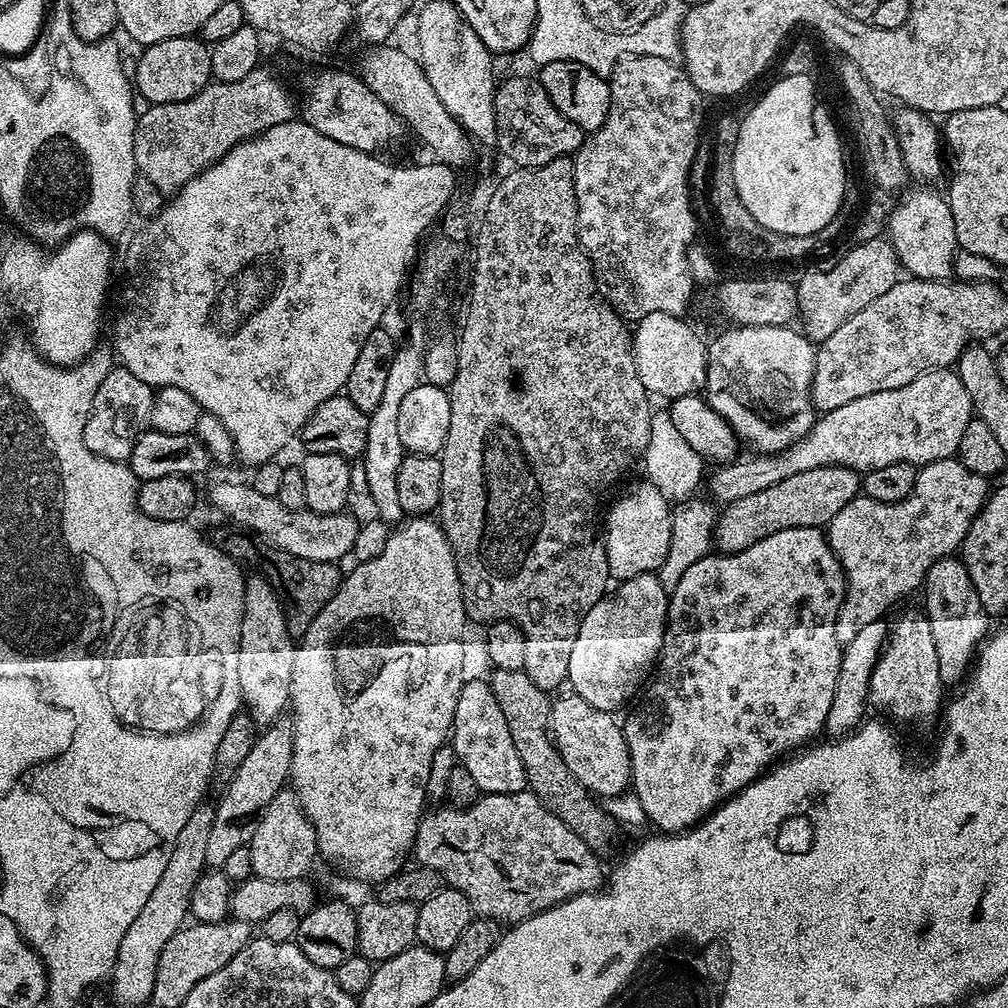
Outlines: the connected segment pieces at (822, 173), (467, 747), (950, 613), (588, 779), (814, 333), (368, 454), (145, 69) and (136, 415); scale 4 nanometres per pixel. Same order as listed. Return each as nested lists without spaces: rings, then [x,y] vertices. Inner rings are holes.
[[[792,76],[779,77],[777,84],[772,84],[764,92],[764,97],[749,110],[743,113],[740,121],[740,133],[738,142],[734,146],[734,186],[738,186],[738,198],[742,198],[747,210],[754,218],[769,230],[778,231],[786,235],[810,235],[816,231],[822,230],[824,226],[831,223],[837,215],[842,212],[840,203],[844,200],[844,148],[840,145],[840,136],[836,133],[836,124],[828,117],[826,109],[820,105],[820,100],[816,97],[816,88],[812,85],[813,77],[809,76]]]
[[[465,679],[454,706],[450,743],[459,767],[470,770],[481,793],[510,794],[527,789],[526,770],[523,769],[519,754],[514,750],[506,717],[502,714],[502,707],[495,700],[491,683],[487,679]]]
[[[955,555],[946,556],[943,560],[934,562],[922,588],[923,591],[928,591],[924,604],[928,607],[926,619],[934,634],[934,650],[938,650],[938,670],[942,674],[945,685],[952,686],[958,683],[967,672],[969,675],[989,635],[990,614],[982,606],[982,598],[978,598],[978,590],[974,590],[974,582],[966,570],[963,559]]]
[[[576,693],[553,703],[552,736],[562,760],[585,789],[600,798],[623,795],[631,785],[632,759],[624,729],[616,719],[613,713],[590,706]]]
[[[887,239],[856,242],[851,247],[837,264],[820,268],[817,272],[808,272],[801,280],[795,281],[798,320],[804,323],[803,335],[812,342],[830,338],[830,334],[834,334],[842,322],[854,318],[858,310],[870,306],[874,298],[886,294],[886,290],[890,290],[890,286],[897,282],[896,252]]]
[[[386,378],[385,393],[382,394],[378,406],[369,413],[366,446],[362,453],[362,472],[364,482],[368,488],[370,498],[376,508],[375,515],[385,524],[392,526],[394,522],[403,519],[404,513],[401,510],[401,503],[398,500],[398,470],[405,458],[404,447],[399,441],[398,435],[398,411],[402,406],[402,399],[408,391],[401,388],[399,383],[392,382]]]
[[[195,35],[179,36],[149,44],[136,64],[134,88],[149,105],[182,102],[198,94],[212,80],[212,54],[209,45]]]
[[[123,366],[112,367],[106,378],[102,378],[92,409],[84,418],[84,445],[107,460],[127,461],[134,442],[145,431],[153,395],[152,385],[142,382],[142,378],[134,378]]]

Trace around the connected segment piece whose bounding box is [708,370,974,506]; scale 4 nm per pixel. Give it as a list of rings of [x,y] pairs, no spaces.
[[[955,371],[924,372],[918,378],[914,378],[914,382],[898,386],[898,390],[866,394],[866,398],[854,398],[854,402],[846,402],[846,406],[838,406],[838,410],[823,413],[803,439],[791,443],[779,454],[764,454],[759,457],[761,460],[750,460],[746,464],[730,462],[717,467],[712,481],[708,484],[709,490],[712,491],[711,499],[721,500],[721,505],[726,506],[731,500],[744,498],[746,494],[756,494],[758,490],[774,486],[802,470],[825,468],[831,464],[840,464],[844,468],[852,468],[863,474],[870,470],[878,470],[882,466],[894,466],[894,462],[923,466],[936,460],[946,460],[959,453],[962,430],[966,430],[966,426],[973,418],[972,393],[964,389]]]

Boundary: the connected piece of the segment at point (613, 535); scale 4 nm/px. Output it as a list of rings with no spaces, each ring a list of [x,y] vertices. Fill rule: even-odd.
[[[645,481],[620,497],[606,516],[608,534],[602,543],[608,558],[609,575],[618,582],[659,571],[669,554],[672,506],[669,506],[669,499],[658,484]]]

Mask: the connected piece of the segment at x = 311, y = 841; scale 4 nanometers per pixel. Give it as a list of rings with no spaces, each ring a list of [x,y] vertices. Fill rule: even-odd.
[[[282,790],[270,803],[262,809],[252,835],[252,843],[248,845],[252,871],[261,880],[299,880],[305,875],[304,871],[317,857],[316,837],[312,835],[312,826],[300,810],[300,800],[295,792]]]

